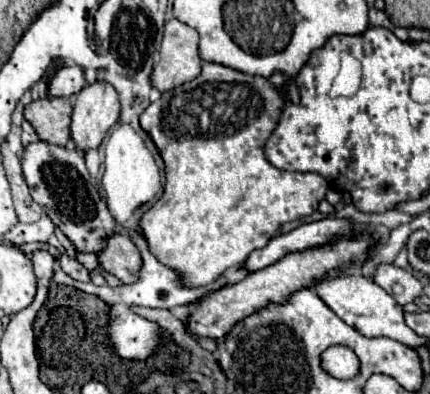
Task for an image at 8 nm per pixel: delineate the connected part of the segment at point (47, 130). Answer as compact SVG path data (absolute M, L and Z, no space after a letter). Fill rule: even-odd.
M61 97L33 101L25 107L25 119L33 125L41 141L63 147L69 141L71 103Z

